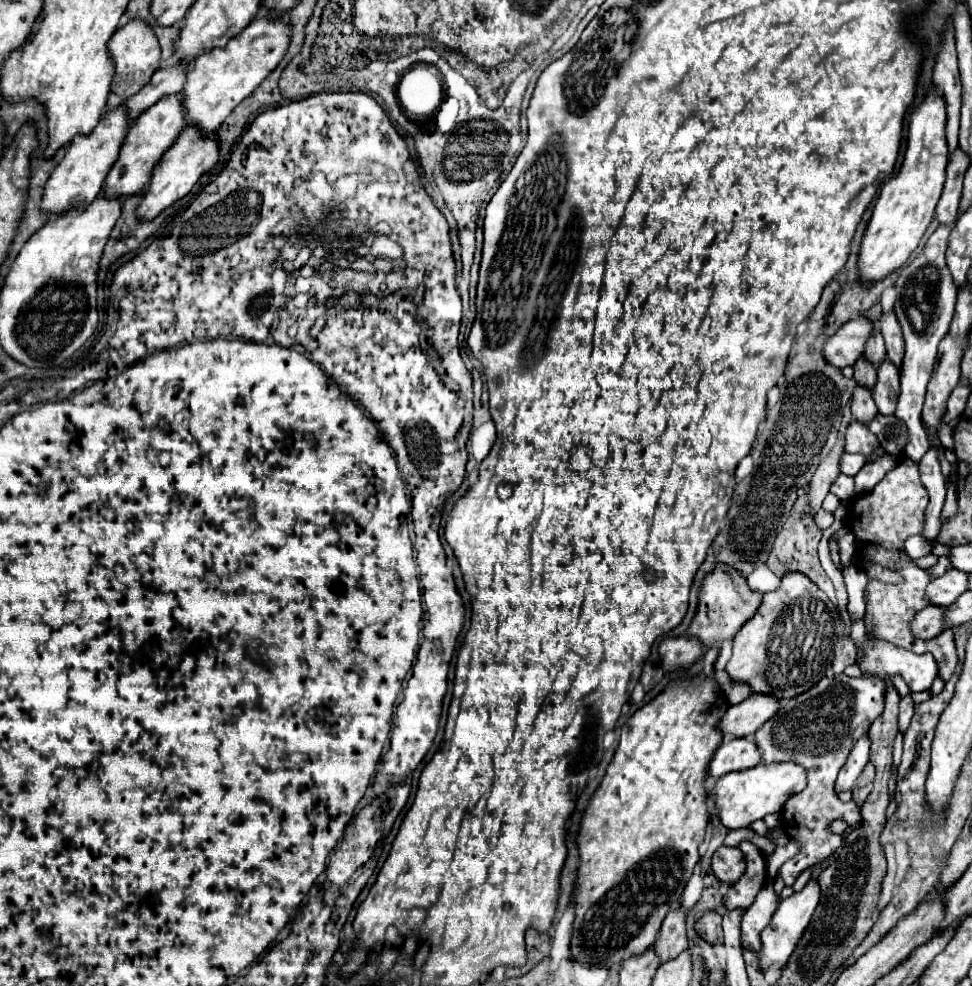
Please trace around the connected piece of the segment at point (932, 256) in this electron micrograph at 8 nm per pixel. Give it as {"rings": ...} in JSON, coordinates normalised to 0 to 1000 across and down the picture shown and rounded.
{"rings":[[[984,225],[977,227],[967,227],[961,237],[955,241],[953,249],[949,256],[932,270],[928,272],[924,284],[922,284],[922,294],[924,294],[924,304],[920,308],[922,323],[928,331],[928,339],[932,345],[932,361],[930,369],[926,373],[926,402],[924,402],[924,412],[922,412],[922,424],[926,424],[934,432],[934,450],[930,460],[940,467],[942,471],[949,467],[949,462],[955,458],[957,448],[953,442],[953,436],[949,432],[949,412],[951,412],[951,402],[953,402],[953,389],[959,381],[961,369],[963,369],[963,357],[965,357],[965,347],[971,343],[975,337],[979,318],[981,318],[981,308],[984,308],[984,288],[979,286],[979,278],[973,270],[973,249],[975,249],[975,239],[979,235]]]}

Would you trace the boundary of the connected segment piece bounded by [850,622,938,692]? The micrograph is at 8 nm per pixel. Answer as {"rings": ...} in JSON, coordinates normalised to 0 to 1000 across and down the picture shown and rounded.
{"rings":[[[883,631],[883,633],[877,633],[877,649],[879,649],[879,655],[881,655],[881,661],[883,661],[883,669],[881,673],[885,675],[887,684],[889,686],[905,686],[905,688],[920,688],[920,686],[926,686],[932,690],[932,694],[936,696],[938,702],[949,702],[949,700],[955,700],[965,684],[965,675],[963,675],[963,669],[959,663],[938,663],[936,659],[930,659],[926,655],[920,655],[916,651],[909,651],[909,649],[897,649],[897,647],[891,647],[889,645],[889,633]]]}

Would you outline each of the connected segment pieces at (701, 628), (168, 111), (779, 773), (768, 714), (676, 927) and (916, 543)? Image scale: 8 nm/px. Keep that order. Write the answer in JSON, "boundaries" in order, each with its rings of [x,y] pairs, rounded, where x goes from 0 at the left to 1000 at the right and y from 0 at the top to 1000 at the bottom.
{"boundaries":[[[[735,574],[735,578],[728,580],[722,588],[720,604],[718,604],[718,619],[708,637],[708,645],[718,645],[724,655],[737,653],[741,657],[743,649],[755,647],[755,643],[763,637],[763,633],[770,627],[774,627],[774,623],[780,619],[780,615],[784,611],[784,604],[786,602],[776,600],[770,594],[767,594],[767,602],[761,602],[753,580],[745,578],[743,574]]],[[[189,95],[169,97],[158,108],[154,108],[150,114],[146,114],[136,126],[136,132],[132,132],[132,140],[128,142],[128,152],[123,152],[123,160],[119,162],[119,168],[115,168],[115,172],[111,174],[105,195],[109,199],[123,199],[123,201],[146,195],[154,185],[154,176],[160,164],[177,148],[177,144],[185,138],[185,132],[189,130],[189,116],[191,116]]],[[[796,773],[796,775],[780,775],[770,781],[745,785],[737,799],[733,801],[737,807],[737,815],[741,817],[741,832],[747,840],[757,842],[772,838],[776,832],[786,830],[792,824],[802,824],[807,813],[829,799],[829,781],[819,773]]],[[[772,704],[765,712],[755,714],[747,720],[741,730],[741,740],[753,746],[772,746],[786,732],[790,732],[802,720],[802,708],[796,704]]],[[[691,919],[687,929],[683,931],[683,937],[679,943],[681,947],[673,957],[681,976],[695,972],[702,963],[708,961],[708,951],[706,951],[706,929],[708,929],[708,925],[710,925],[710,921]]],[[[940,544],[940,546],[934,546],[932,550],[932,562],[936,566],[947,566],[947,564],[953,564],[959,560],[959,556],[963,554],[963,550],[955,550],[953,546],[947,546],[947,544]]]]}

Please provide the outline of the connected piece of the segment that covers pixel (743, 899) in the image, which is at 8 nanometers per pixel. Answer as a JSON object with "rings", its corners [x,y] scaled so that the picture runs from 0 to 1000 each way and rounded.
{"rings":[[[763,854],[759,858],[767,870],[767,886],[757,895],[751,897],[747,903],[747,923],[755,921],[770,921],[782,901],[788,897],[788,870],[786,866],[772,854]]]}

